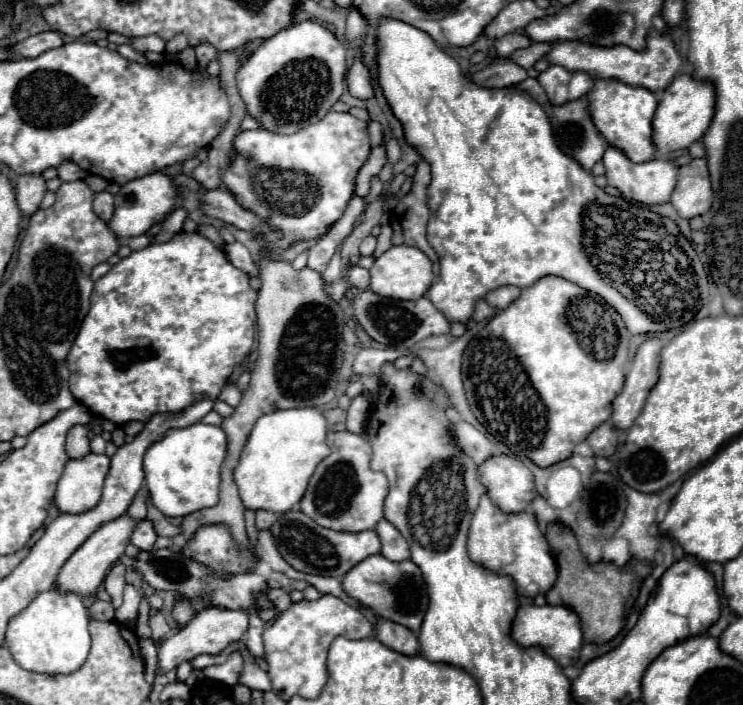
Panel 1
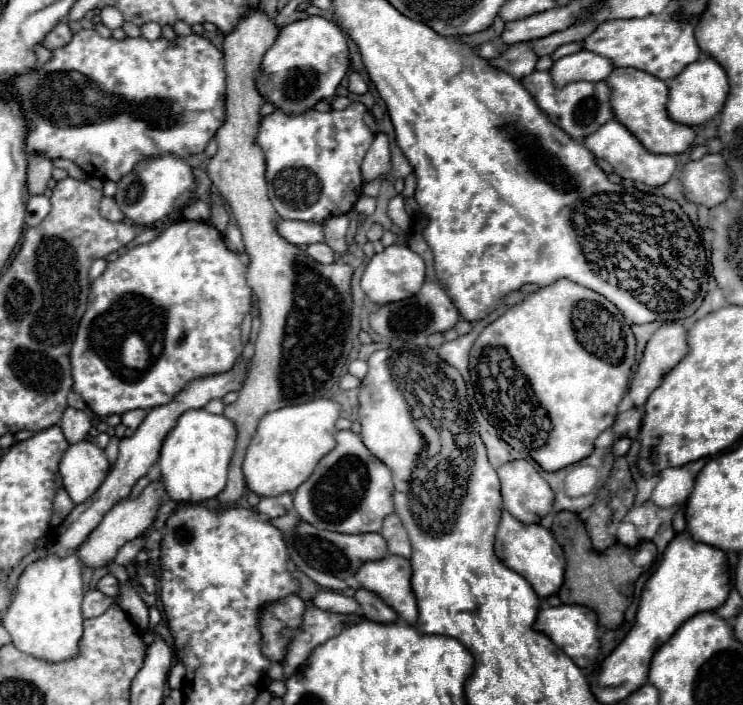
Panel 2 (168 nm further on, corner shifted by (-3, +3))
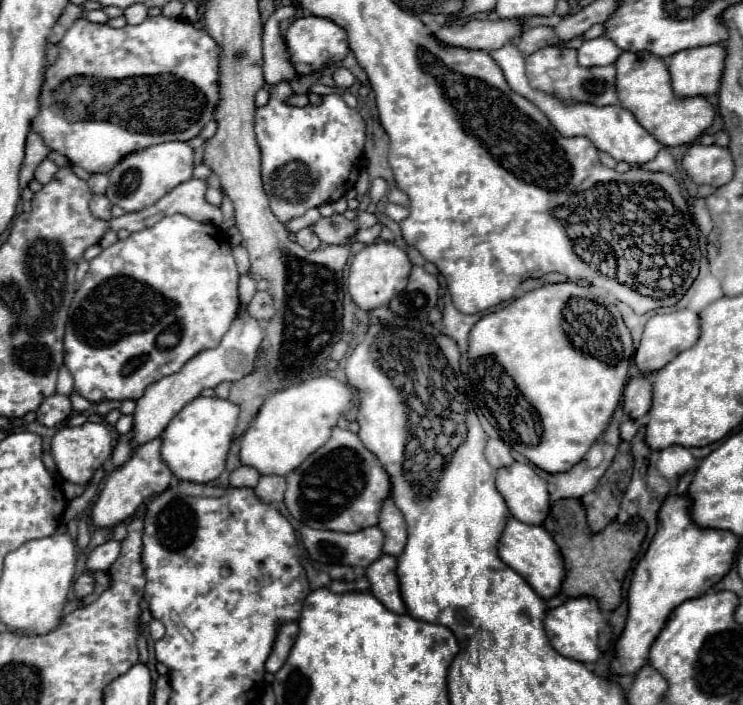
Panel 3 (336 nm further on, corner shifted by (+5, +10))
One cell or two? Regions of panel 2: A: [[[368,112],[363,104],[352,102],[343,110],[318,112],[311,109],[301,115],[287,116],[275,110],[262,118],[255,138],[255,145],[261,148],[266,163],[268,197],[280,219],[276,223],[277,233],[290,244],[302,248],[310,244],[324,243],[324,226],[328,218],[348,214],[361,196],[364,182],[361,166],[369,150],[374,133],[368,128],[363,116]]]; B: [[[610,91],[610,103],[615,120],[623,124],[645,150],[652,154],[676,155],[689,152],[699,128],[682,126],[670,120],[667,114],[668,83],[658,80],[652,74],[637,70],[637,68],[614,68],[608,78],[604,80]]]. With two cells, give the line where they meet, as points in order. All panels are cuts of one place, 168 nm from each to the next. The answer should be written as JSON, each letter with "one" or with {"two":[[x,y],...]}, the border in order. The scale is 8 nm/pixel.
{"A":{"two":[[280,219],[298,219],[321,224]]},"B":"one"}

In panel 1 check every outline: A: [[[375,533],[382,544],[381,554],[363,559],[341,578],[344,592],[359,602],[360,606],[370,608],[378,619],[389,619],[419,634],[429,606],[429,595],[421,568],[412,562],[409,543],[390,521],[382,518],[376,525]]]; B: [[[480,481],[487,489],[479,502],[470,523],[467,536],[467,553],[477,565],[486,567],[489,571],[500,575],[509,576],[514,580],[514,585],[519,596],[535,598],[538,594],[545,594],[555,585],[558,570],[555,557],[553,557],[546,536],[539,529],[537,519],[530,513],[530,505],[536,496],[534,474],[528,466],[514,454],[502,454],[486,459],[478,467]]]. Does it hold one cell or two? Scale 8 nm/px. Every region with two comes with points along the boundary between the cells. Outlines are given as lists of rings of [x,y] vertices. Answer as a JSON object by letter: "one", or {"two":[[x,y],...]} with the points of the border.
{"A":{"two":[[380,554],[394,561],[410,559]]},"B":{"two":[[487,494],[505,512],[529,512]]}}

